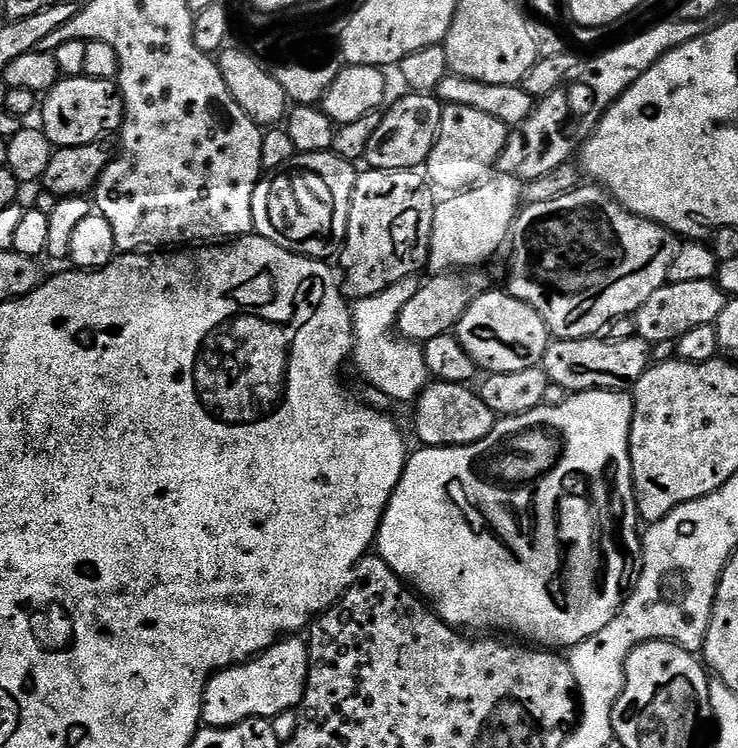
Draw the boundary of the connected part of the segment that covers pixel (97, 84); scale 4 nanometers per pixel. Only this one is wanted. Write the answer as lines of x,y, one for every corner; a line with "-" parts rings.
70,76
62,78
43,97
42,107
39,109
39,123
42,125
46,138
56,148
73,148
86,146
103,141
104,136
119,133
124,126
124,100
120,97
120,89
116,80
99,80
89,76

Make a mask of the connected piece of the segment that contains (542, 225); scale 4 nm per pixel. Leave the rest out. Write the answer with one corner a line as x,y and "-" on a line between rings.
581,186
575,188
570,194
562,194
562,198
553,198
551,202
528,204
517,215
514,235
510,240
512,257
508,260
508,285
506,285
506,291
509,296
526,302
526,306
534,309
542,318
544,325
548,327
549,333
557,340
591,340
599,337
613,320
628,318
635,314
642,306
642,302
646,302
646,298
650,298
650,294
654,294
654,290
658,290
663,284
668,283
670,262
674,262
674,254
681,245
676,233
671,232
669,228
663,228
661,224
656,224
653,220
647,220
630,210
626,210
609,192
604,191
603,187
591,187

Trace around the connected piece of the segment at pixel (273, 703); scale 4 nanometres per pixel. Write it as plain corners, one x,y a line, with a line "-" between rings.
281,638
259,656
209,675
200,719
209,728
229,728
243,720
271,718
299,709
307,689
307,643
300,638

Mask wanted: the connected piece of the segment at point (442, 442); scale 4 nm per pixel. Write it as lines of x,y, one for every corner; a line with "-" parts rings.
429,383
420,395
420,399
414,404
414,408
416,408
416,432
420,435
419,443
421,445
430,448
447,448
454,444
473,444
486,438
486,434
490,434
490,430
496,425
498,416
492,412
489,406
486,406
482,396
475,391
472,393
472,390
471,387
462,384

